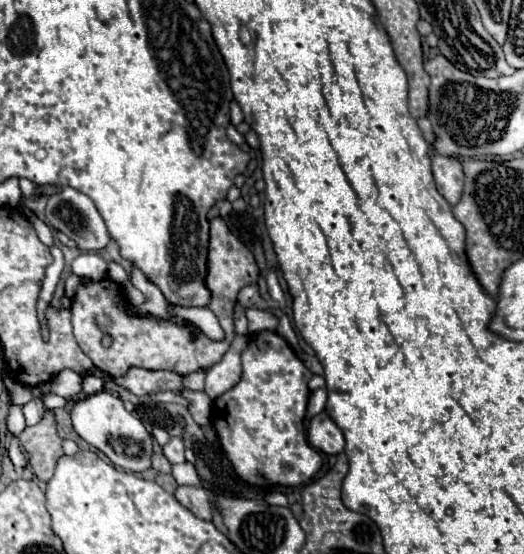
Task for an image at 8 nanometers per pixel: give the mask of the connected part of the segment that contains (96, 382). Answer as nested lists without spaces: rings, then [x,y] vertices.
[[[86,375],[84,377],[84,393],[86,395],[92,395],[92,393],[98,393],[98,391],[102,391],[102,387],[104,387],[104,383],[106,381],[110,381],[110,377],[94,377],[94,375]]]

